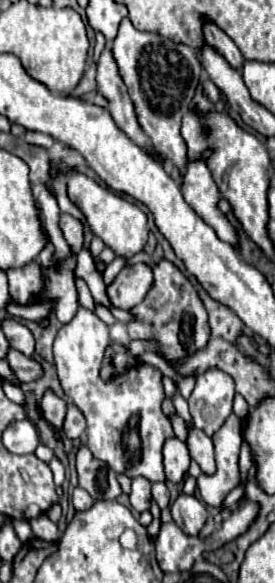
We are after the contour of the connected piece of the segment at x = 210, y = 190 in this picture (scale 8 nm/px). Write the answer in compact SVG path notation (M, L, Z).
M203 157L189 163L181 191L183 191L185 201L205 219L205 223L209 223L215 229L219 239L223 239L231 245L237 243L237 235L235 235L233 225L217 209L219 191L217 191L217 185L213 181L213 175L207 167L207 161Z

